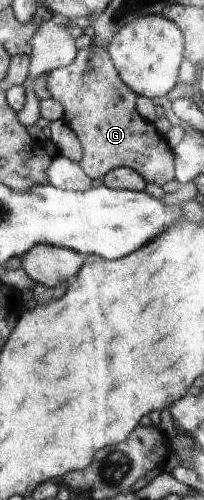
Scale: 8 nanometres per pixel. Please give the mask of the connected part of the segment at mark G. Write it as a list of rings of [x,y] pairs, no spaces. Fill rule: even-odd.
[[[86,47],[79,51],[71,65],[53,70],[46,77],[51,99],[58,101],[64,109],[64,121],[70,131],[74,131],[81,141],[82,160],[79,165],[90,179],[104,178],[116,168],[129,168],[140,173],[147,183],[155,183],[163,187],[175,179],[175,165],[172,152],[167,145],[162,132],[156,124],[147,123],[140,117],[136,108],[136,97],[124,81],[118,76],[118,71],[110,59],[107,49],[102,47]]]

